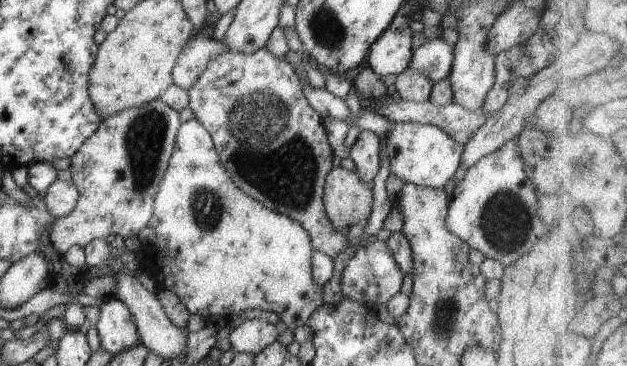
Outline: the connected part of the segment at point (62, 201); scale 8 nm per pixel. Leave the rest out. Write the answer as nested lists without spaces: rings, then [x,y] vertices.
[[[58,178],[47,187],[42,196],[47,210],[55,218],[61,218],[76,207],[79,189],[72,181],[65,182]]]

